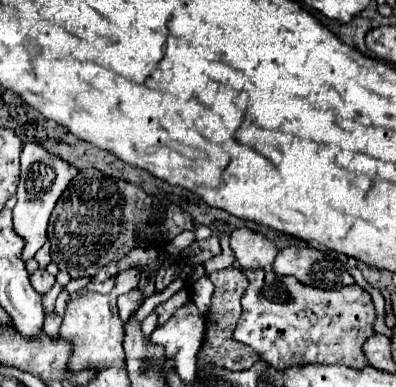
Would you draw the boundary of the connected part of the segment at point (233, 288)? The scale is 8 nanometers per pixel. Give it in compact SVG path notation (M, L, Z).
M230 266L230 268L224 268L224 270L212 272L210 274L210 280L214 284L214 296L212 296L212 308L204 316L206 338L204 338L204 344L200 348L198 360L200 360L200 364L204 360L204 362L212 362L214 366L228 368L228 370L246 370L246 368L254 366L260 360L258 352L254 352L246 344L240 344L238 340L234 340L234 328L236 328L238 318L240 318L240 312L242 312L240 298L244 294L246 286L248 286L248 278L244 276L242 270Z

